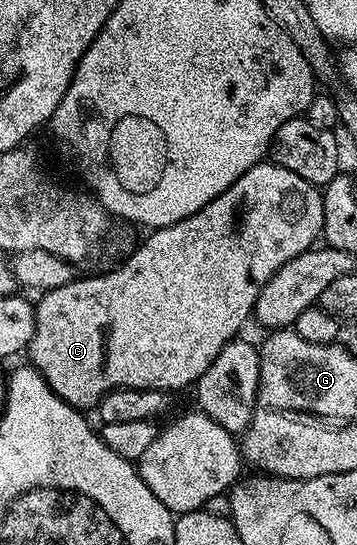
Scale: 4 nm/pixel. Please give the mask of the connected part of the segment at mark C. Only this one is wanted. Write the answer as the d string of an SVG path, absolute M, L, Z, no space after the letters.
M272 162L256 164L251 170L244 172L230 188L223 190L219 198L215 198L203 210L191 214L187 219L175 222L166 228L155 228L148 233L145 241L138 243L128 253L129 260L125 260L114 272L105 272L102 276L85 276L69 280L50 292L40 293L35 304L35 326L33 337L27 349L28 363L40 372L42 378L49 384L49 388L63 402L78 410L93 410L100 404L101 398L108 392L119 388L133 388L137 392L163 392L173 394L176 388L196 385L197 380L215 362L219 350L227 346L227 342L238 335L237 332L245 324L245 319L254 315L257 299L261 288L284 266L291 258L303 254L308 248L314 247L321 236L323 226L323 198L322 189L316 184L299 178L299 174L291 174L283 166Z

